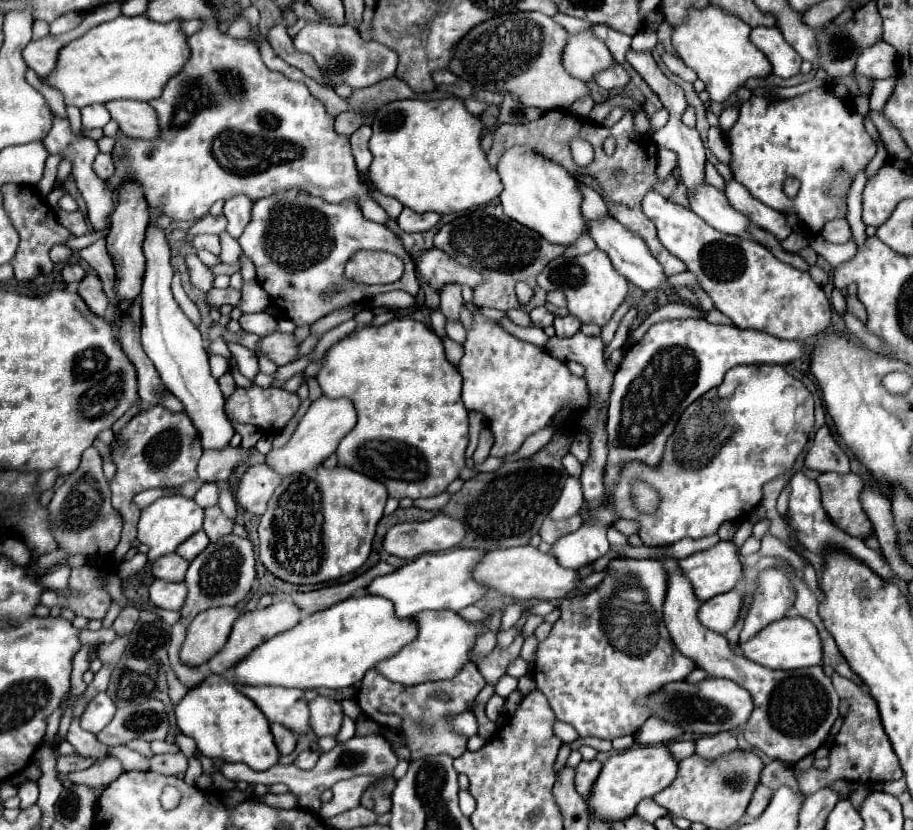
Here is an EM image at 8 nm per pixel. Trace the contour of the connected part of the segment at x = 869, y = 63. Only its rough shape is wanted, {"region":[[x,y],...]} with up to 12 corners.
{"region":[[879,41],[859,55],[855,71],[871,79],[897,75],[895,49]]}

